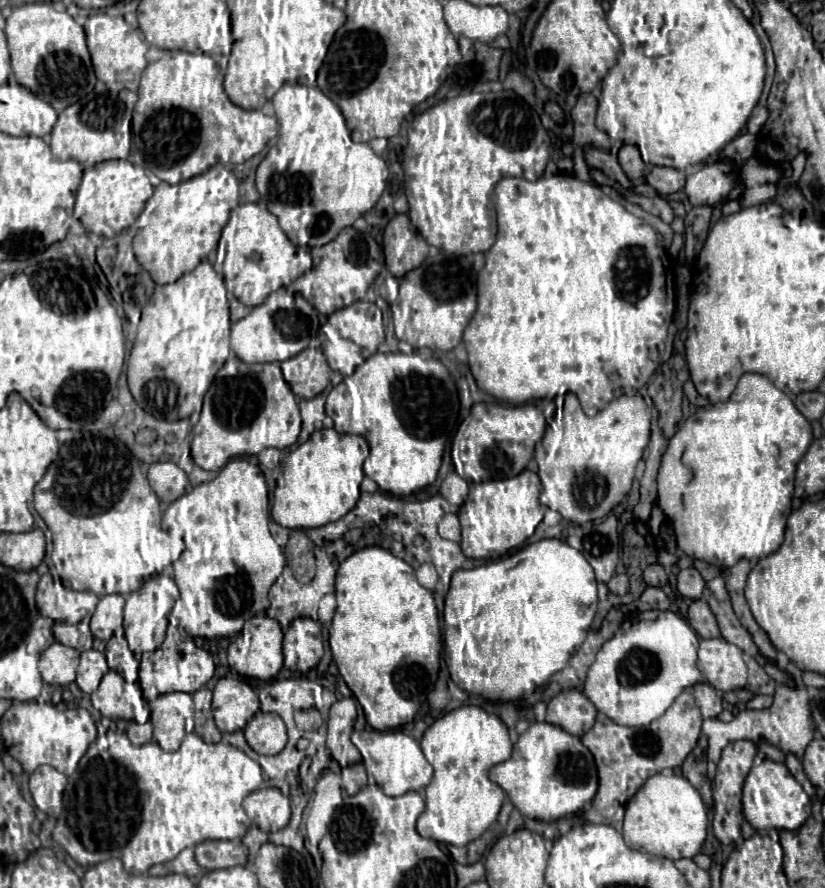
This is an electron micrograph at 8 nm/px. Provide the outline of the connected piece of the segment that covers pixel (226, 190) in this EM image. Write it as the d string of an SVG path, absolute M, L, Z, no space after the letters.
M214 165L206 173L196 175L196 177L182 181L178 185L161 183L166 181L162 181L156 175L149 176L149 180L155 188L139 218L142 228L134 237L134 253L136 253L138 263L150 273L154 283L166 285L166 283L174 283L178 277L192 271L216 247L216 243L218 243L216 239L220 237L224 225L228 223L230 211L238 205L238 179L226 165Z

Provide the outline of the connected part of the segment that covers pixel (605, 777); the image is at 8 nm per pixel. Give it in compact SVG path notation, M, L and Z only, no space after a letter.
M690 689L682 691L674 699L672 707L668 707L668 711L660 719L652 721L646 727L622 727L610 721L606 715L598 713L594 727L582 735L582 743L594 755L600 779L598 793L592 805L584 811L584 819L590 823L612 825L620 831L628 799L642 787L642 783L648 777L664 769L680 767L686 755L696 747L700 727L702 727L702 715L700 709L696 707Z

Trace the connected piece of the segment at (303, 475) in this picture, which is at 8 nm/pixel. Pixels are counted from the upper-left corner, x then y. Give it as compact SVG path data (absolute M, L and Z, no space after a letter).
M320 429L310 435L304 445L290 451L282 465L282 477L277 481L271 503L271 517L288 529L312 529L344 517L360 497L360 483L364 479L362 463L368 457L368 443L360 435L340 435L336 429Z

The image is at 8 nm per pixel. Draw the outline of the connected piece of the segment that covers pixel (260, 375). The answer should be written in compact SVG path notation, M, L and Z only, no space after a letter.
M230 357L204 397L204 407L192 439L192 459L206 471L220 471L232 457L258 455L266 447L286 449L294 445L301 424L296 397L282 377L280 363L246 365Z

